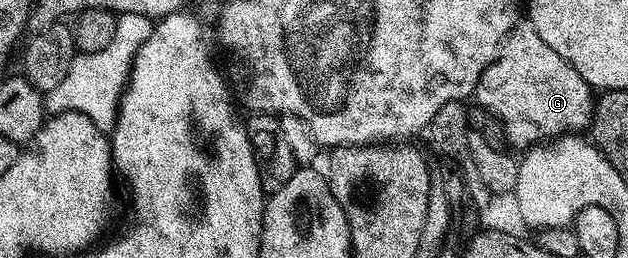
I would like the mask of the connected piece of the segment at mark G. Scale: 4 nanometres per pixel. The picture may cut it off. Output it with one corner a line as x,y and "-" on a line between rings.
519,21
511,31
506,34
506,38
502,40
501,47
498,48
498,56
488,64
484,69
484,73
480,77
480,81
476,85
473,98
476,100
477,106
488,109
493,115
502,122
506,130
506,142
511,148
522,147
529,148
531,145
539,142
538,135
550,135
546,137
557,137
567,133
578,133
583,129
589,128
590,121
594,117
594,105
596,102
595,92
586,84
584,77
580,77
576,73
576,69
572,69
568,61
564,61
564,57
560,57
560,53
556,53
556,49
551,49
549,45
544,45
544,41
540,38
540,33
536,33
536,29
528,21

